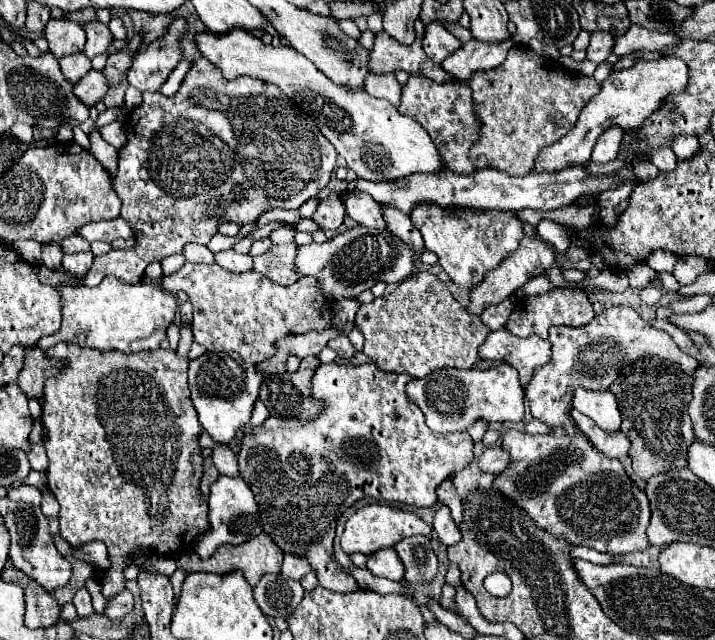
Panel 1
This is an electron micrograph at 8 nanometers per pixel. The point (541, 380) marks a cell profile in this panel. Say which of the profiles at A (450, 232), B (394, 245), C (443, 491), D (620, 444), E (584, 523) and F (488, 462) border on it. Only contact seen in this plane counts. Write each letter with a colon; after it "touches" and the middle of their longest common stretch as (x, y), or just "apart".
A: apart
B: apart
C: apart
D: touches (575, 420)
E: touches (565, 431)
F: apart

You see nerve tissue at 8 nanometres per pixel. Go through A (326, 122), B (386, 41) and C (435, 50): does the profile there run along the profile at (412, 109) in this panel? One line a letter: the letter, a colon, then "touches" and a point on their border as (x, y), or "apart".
A: touches (426, 131)
B: touches (432, 79)
C: apart

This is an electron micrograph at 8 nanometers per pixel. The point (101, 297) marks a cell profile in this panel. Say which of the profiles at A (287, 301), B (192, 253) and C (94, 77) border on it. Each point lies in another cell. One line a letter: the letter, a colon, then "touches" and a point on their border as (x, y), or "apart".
A: touches (166, 290)
B: apart
C: apart

